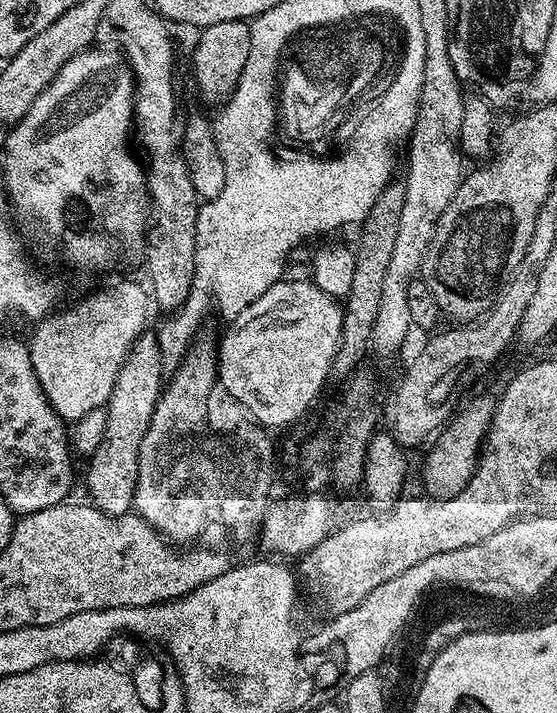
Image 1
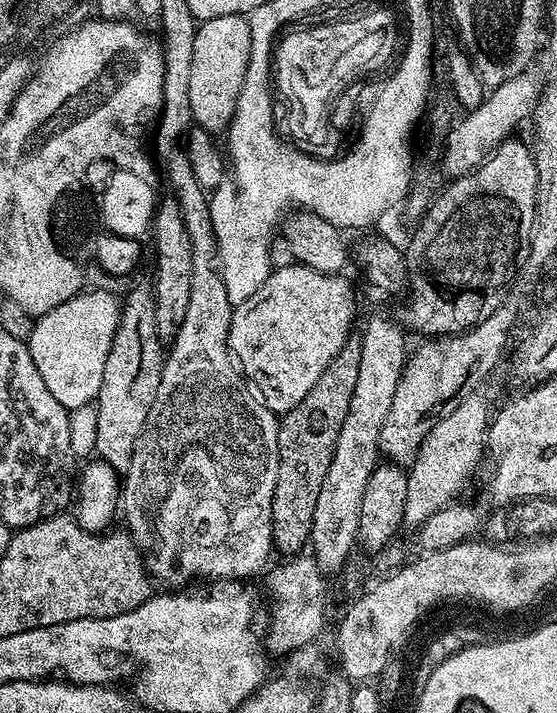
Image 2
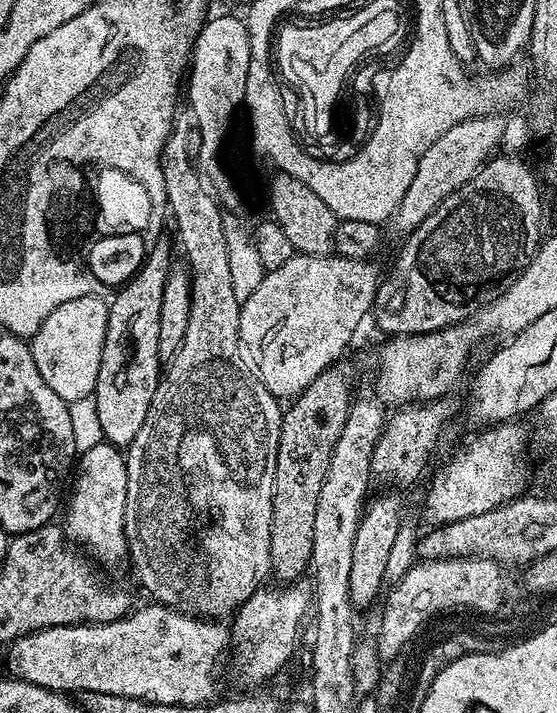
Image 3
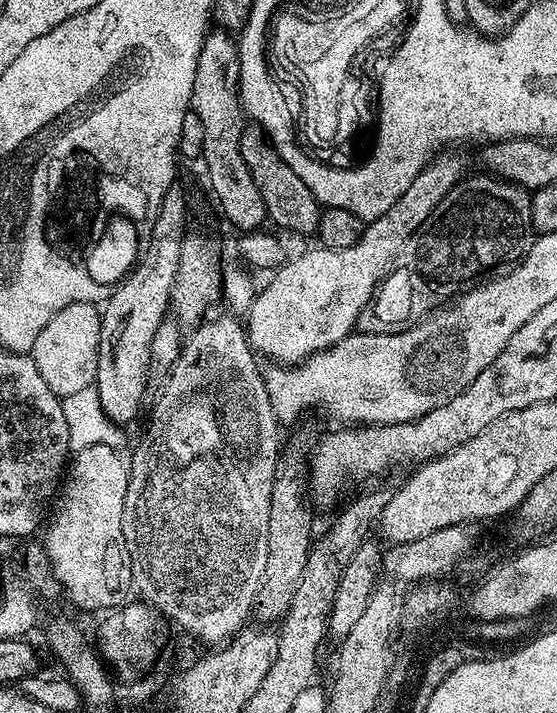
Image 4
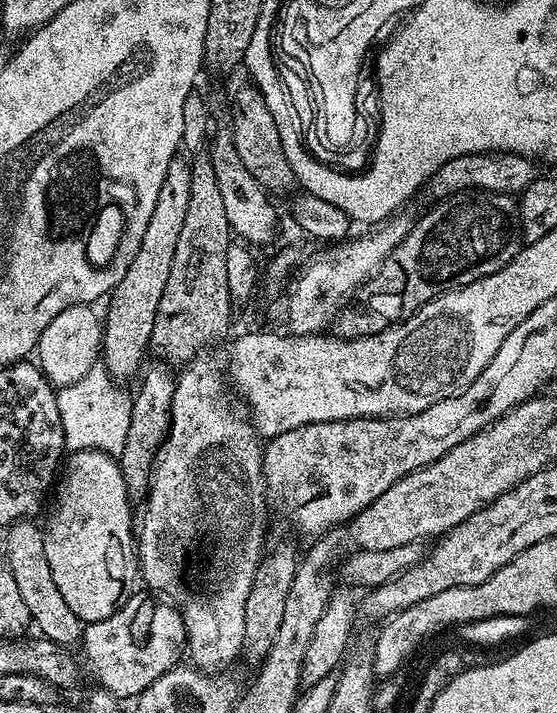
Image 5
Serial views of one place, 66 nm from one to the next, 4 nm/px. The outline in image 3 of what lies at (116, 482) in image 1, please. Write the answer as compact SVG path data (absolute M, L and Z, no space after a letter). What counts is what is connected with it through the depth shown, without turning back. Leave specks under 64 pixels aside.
M163 238L157 239L135 276L122 285L108 305L106 342L102 346L102 366L98 366L94 399L105 441L120 450L127 449L134 442L134 434L142 430L146 410L150 410L150 402L160 385L158 322L162 315L162 290L166 290L166 278L173 267L171 246Z

